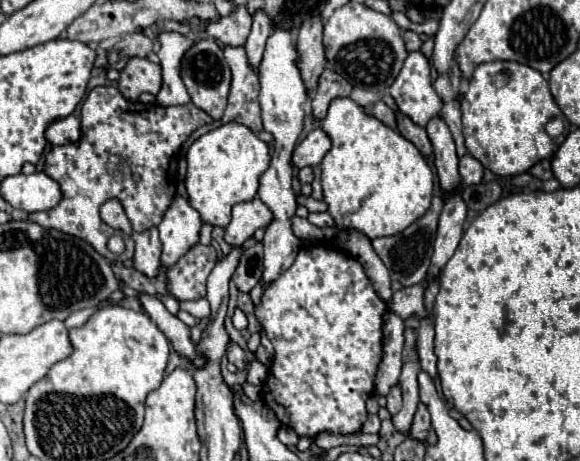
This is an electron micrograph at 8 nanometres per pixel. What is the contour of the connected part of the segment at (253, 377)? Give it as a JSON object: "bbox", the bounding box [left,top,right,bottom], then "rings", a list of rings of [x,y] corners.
{"bbox":[247,360,267,386],"rings":[[[253,360],[253,362],[249,364],[247,382],[249,382],[249,384],[253,384],[253,386],[261,386],[265,380],[267,380],[267,368],[265,368],[261,362]]]}

